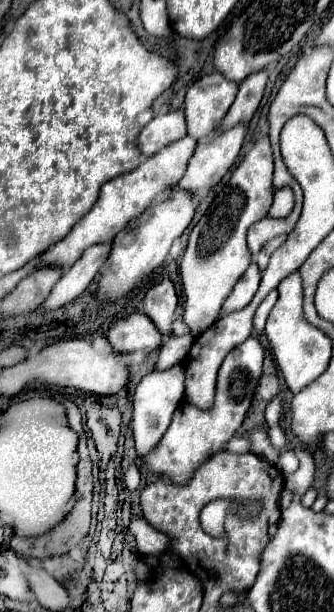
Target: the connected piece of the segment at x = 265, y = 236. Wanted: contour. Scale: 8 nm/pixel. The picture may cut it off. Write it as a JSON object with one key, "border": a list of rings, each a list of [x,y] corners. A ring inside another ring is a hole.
{"border":[[[294,200],[294,208],[286,218],[280,218],[280,220],[264,218],[264,220],[258,220],[256,224],[252,224],[250,230],[248,230],[248,248],[250,248],[250,252],[256,254],[260,250],[260,244],[264,244],[264,242],[268,242],[268,240],[276,238],[280,234],[292,232],[298,218],[300,218],[300,200]]]}

